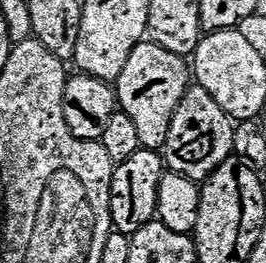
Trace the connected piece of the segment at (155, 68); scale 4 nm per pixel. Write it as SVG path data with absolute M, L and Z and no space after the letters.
M146 39L132 51L131 59L116 82L117 104L136 123L142 145L161 150L166 144L170 125L178 105L192 85L192 69L183 58Z

